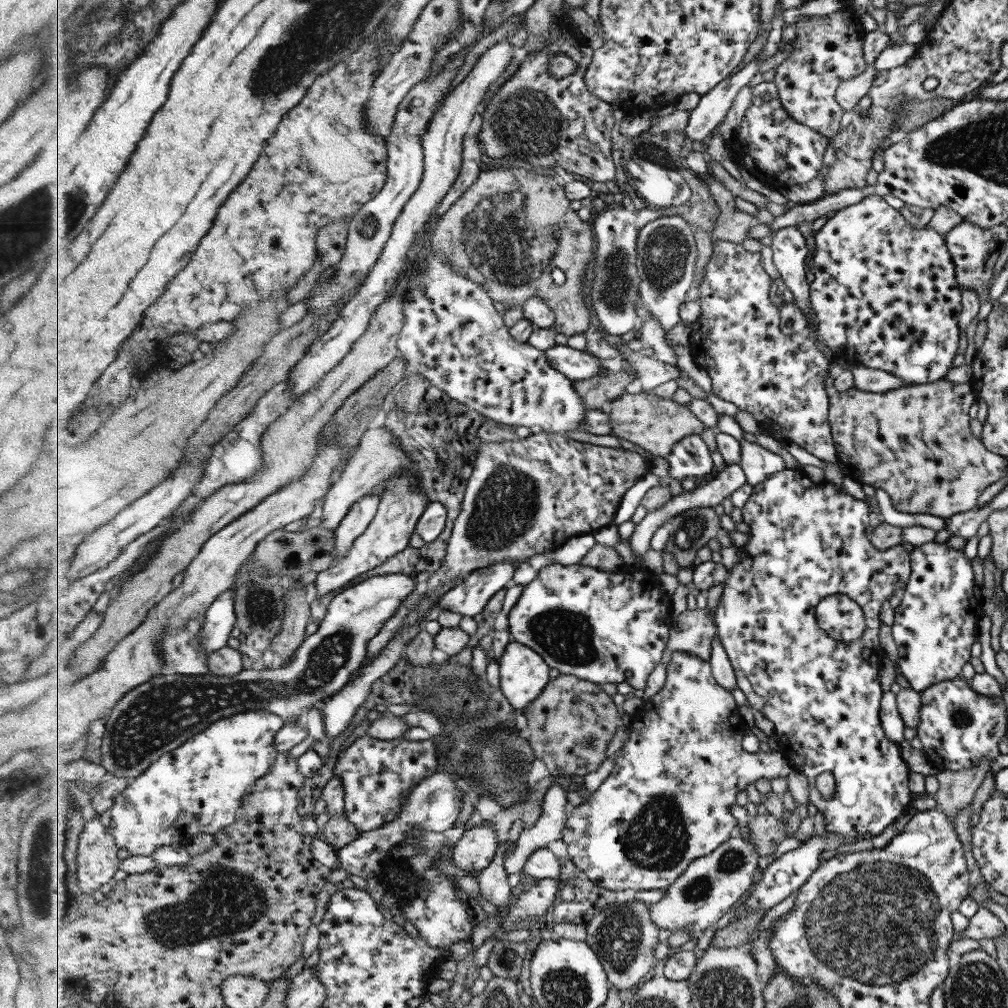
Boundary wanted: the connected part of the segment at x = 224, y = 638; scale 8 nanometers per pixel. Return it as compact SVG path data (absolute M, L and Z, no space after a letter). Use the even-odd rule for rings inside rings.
M234 586L220 596L207 612L208 619L200 631L200 640L202 640L202 648L210 655L229 646L234 626L238 624L236 595L238 590Z

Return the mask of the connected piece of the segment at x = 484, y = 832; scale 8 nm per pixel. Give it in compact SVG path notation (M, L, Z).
M489 821L465 831L454 847L454 864L466 872L486 870L498 856L498 834Z

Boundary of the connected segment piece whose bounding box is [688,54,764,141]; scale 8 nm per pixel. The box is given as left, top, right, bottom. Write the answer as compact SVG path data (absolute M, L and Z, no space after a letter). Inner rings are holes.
M759 54L744 69L728 77L719 86L703 95L697 108L693 111L688 126L688 137L691 140L706 140L718 130L724 120L728 118L738 94L744 90L758 76L764 62Z

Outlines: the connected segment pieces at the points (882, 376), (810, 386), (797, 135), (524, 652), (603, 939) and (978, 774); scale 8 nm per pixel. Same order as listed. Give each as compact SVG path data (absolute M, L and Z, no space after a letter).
M852 363L854 387L868 392L888 392L907 386L906 381L882 369L870 368L866 365Z
M720 239L701 284L703 314L693 333L691 350L698 364L712 378L715 394L754 415L758 422L770 422L788 430L788 441L799 444L819 459L839 462L830 423L830 392L827 378L830 362L808 333L787 336L782 330L782 308L772 300L774 278L764 268L762 254L750 252L736 241Z
M775 81L758 84L754 93L756 98L744 119L740 135L730 144L736 164L745 167L762 182L766 181L780 188L816 180L828 140L815 128L800 123L790 115Z
M515 640L500 661L501 690L518 710L526 710L552 682L552 665L536 649Z
M637 900L622 903L616 901L596 915L587 930L587 943L599 952L600 959L609 971L611 983L621 994L626 990L636 990L640 980L648 976L658 962L654 952L659 944L660 926L652 920L650 904Z
M982 760L977 766L967 770L940 771L935 775L940 789L935 795L938 809L949 816L953 822L956 813L971 805L976 791L991 771L994 761Z

